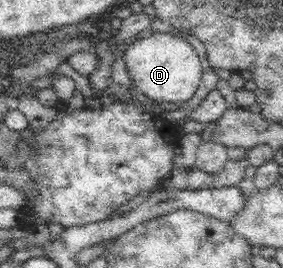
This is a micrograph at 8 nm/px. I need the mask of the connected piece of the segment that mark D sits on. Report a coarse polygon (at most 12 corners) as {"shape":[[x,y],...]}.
{"shape":[[169,32],[121,56],[157,103],[189,102],[202,80],[195,48]]}

